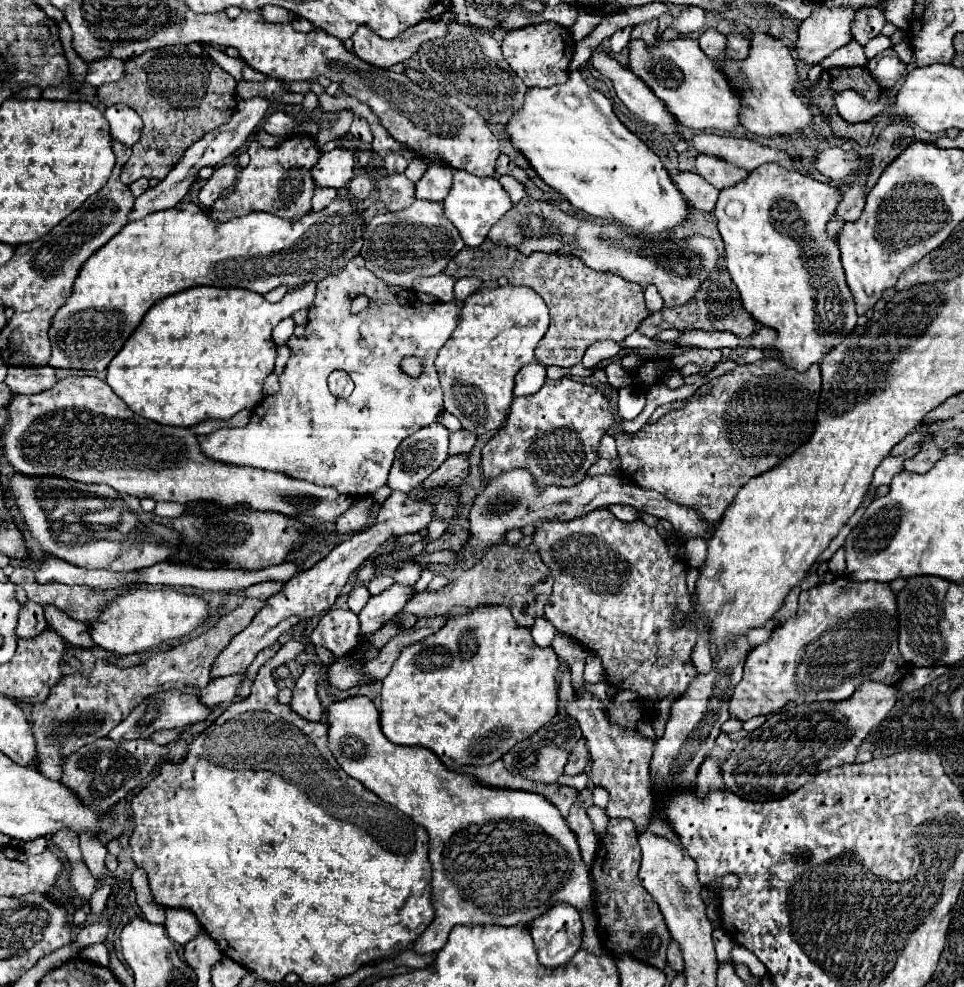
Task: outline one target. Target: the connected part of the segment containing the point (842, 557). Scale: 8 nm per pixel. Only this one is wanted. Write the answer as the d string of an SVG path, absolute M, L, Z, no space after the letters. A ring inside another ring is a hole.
M840 547L840 549L832 555L832 559L828 561L828 569L830 569L832 573L838 573L838 575L844 573L844 569L846 569L846 549L844 549L844 547Z

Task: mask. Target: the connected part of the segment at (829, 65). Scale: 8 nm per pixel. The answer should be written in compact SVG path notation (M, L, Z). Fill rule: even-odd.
M856 41L848 43L848 47L842 47L838 51L834 51L832 55L828 55L826 59L820 61L822 69L834 69L834 67L866 67L868 65L868 57L862 49L862 45L858 45Z

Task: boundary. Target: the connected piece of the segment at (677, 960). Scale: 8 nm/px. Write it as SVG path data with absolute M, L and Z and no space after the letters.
M670 941L666 957L668 957L668 965L670 965L674 971L682 971L682 953L680 953L676 941Z

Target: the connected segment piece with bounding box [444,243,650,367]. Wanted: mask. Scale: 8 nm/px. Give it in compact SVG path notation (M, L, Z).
M490 243L490 249L484 249L484 245L480 245L476 249L464 247L462 253L458 253L458 257L454 257L446 265L444 273L454 279L478 277L482 281L492 281L492 279L498 279L500 275L504 275L510 285L526 285L526 287L534 289L546 301L546 305L550 309L550 327L536 347L536 357L542 365L572 367L582 361L586 349L592 343L596 343L596 341L622 341L638 327L640 321L650 317L650 311L646 309L646 303L644 303L644 291L640 285L626 281L616 273L594 271L594 269L586 267L580 257L574 257L574 255L558 255L558 253L524 255L518 249L502 247L502 245L494 247L494 243Z

